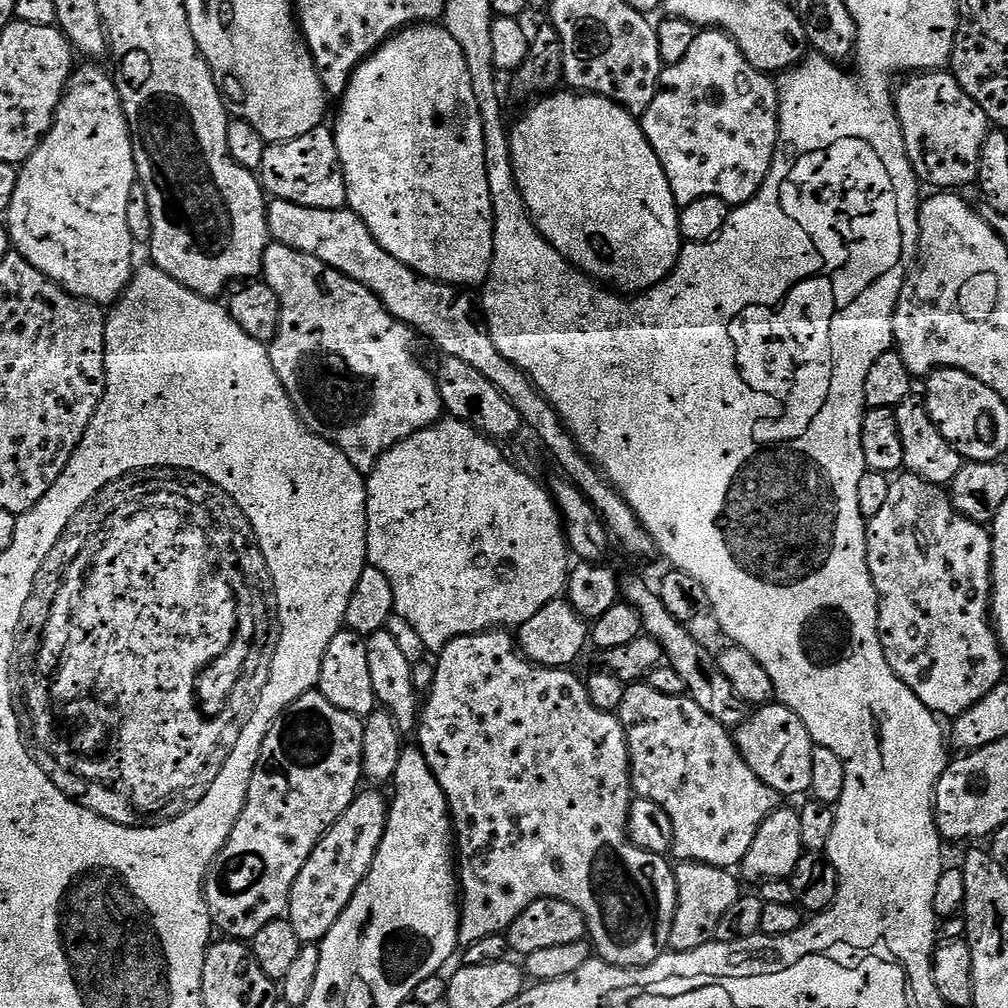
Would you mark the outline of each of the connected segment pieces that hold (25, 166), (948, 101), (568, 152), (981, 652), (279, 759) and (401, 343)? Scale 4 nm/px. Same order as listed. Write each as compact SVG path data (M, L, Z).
M88 62L84 69L73 71L71 80L68 81L68 91L60 99L60 105L56 111L56 120L52 128L40 139L40 144L30 154L30 158L19 165L16 185L14 186L14 198L10 198L10 206L6 213L6 227L11 247L19 252L30 266L42 270L55 284L60 285L72 296L79 300L91 300L94 304L111 306L120 299L120 296L127 290L128 283L132 280L134 263L132 264L132 248L134 241L130 234L130 226L126 226L126 202L130 202L130 190L137 184L136 163L132 153L132 135L128 129L128 119L124 113L124 107L120 101L120 95L116 89L115 79L107 76L100 68L95 68L95 63Z
M948 70L917 72L909 75L904 82L901 88L899 85L895 89L894 103L908 161L917 181L924 183L925 180L932 190L964 190L960 188L967 184L975 185L978 181L978 162L982 162L982 142L986 142L990 131L990 121L982 106L978 106L978 102L962 90L956 77Z
M572 90L557 91L555 94L548 94L537 99L536 102L537 104L516 125L511 125L508 137L512 169L518 182L518 191L524 199L524 207L527 208L528 215L531 216L536 229L544 235L546 242L550 242L550 246L554 246L554 250L558 250L558 254L565 256L572 265L592 277L593 280L603 282L621 294L639 294L665 280L674 270L680 257L682 247L680 208L670 190L666 170L662 170L662 162L658 162L658 154L654 154L641 121L629 114L622 106L615 104L613 100L607 100L601 96L577 94Z
M900 474L892 480L890 495L882 506L881 512L874 514L874 518L867 521L868 529L868 569L876 587L876 597L880 600L878 614L878 630L882 650L886 654L886 662L894 670L894 674L917 696L931 712L941 717L955 718L962 715L970 706L982 702L990 690L994 690L1005 679L1004 660L1006 654L1000 648L996 638L996 629L990 615L990 601L992 598L992 533L983 524L975 524L970 518L958 514L952 505L952 497L939 484L931 484L922 478L911 474Z
M313 690L302 694L302 698L298 698L298 702L291 704L266 734L262 754L258 758L258 766L254 766L254 774L248 783L246 806L242 806L242 814L238 814L238 822L234 822L234 830L230 834L226 846L222 846L222 850L216 855L212 865L208 867L208 877L204 879L204 901L208 904L208 913L212 915L213 925L219 931L221 928L224 931L221 933L225 937L250 942L258 934L258 930L262 930L262 926L281 919L287 913L290 890L294 890L294 878L298 878L298 874L302 874L302 866L306 866L306 858L310 858L314 846L318 846L318 842L328 833L330 826L334 826L334 822L338 822L338 818L342 818L342 814L346 814L350 802L354 802L357 792L361 791L360 780L362 781L364 776L363 733L364 720L361 717L346 714L346 710L338 710L338 706L334 706L334 702L326 702L326 698L319 690Z
M275 242L269 243L264 252L262 280L278 294L280 303L278 332L267 345L274 374L278 374L301 422L342 450L354 470L362 474L371 472L386 450L441 419L444 404L440 400L440 385L437 377L433 373L431 376L427 366L416 357L417 333L395 320L366 286L310 254Z

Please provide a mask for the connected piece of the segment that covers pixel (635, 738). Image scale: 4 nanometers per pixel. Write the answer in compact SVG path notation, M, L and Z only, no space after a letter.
M637 682L625 687L618 715L628 743L628 757L632 767L632 791L639 798L650 798L650 802L658 802L658 806L662 806L666 810L666 814L670 814L670 822L674 826L672 852L674 856L677 856L675 859L680 862L693 860L694 862L709 864L715 868L727 868L729 870L735 869L735 864L736 867L743 865L746 854L750 851L750 842L754 842L762 822L766 822L766 818L770 818L770 814L781 807L782 797L779 792L774 791L770 786L766 786L766 782L762 782L762 778L758 778L758 774L754 774L754 770L750 770L750 766L746 766L742 754L736 749L733 733L714 718L710 718L710 714L706 714L706 710L702 710L702 706L698 706L698 702L694 702L691 696L687 694L682 696L658 694L658 690L654 690L646 682Z

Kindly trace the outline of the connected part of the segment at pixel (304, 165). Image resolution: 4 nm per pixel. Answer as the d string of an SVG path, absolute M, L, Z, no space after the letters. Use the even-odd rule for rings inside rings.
M328 126L310 130L310 134L302 134L302 138L268 144L266 154L262 154L258 179L269 197L294 202L298 206L334 210L348 203L348 187L338 158L336 138Z

